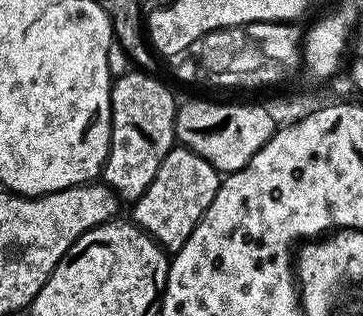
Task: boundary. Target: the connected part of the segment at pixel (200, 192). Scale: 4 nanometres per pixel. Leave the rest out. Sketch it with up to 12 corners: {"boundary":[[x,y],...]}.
{"boundary":[[174,146],[132,222],[176,253],[222,176]]}

